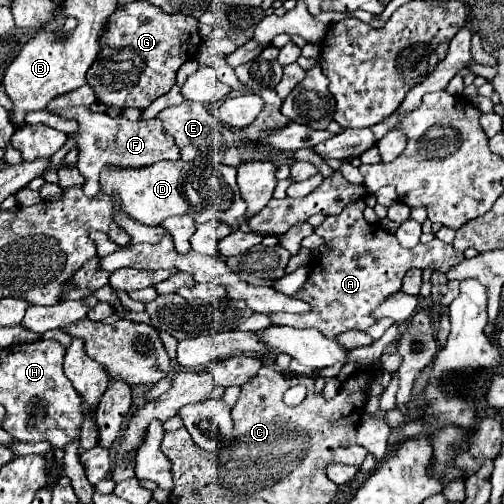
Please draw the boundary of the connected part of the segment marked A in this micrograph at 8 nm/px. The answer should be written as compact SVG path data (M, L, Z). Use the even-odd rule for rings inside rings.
M357 200L355 204L349 204L339 216L327 216L323 220L323 224L317 226L315 234L323 238L323 244L331 252L329 252L329 256L319 258L317 264L313 264L309 268L307 282L295 294L295 298L307 302L311 306L311 310L307 314L269 314L269 320L273 324L291 326L291 328L317 328L321 334L325 334L325 338L335 338L337 334L343 334L347 330L367 330L375 322L369 316L371 310L377 308L387 296L401 290L401 280L407 270L411 270L411 268L425 270L427 266L435 266L437 270L447 272L449 268L453 268L465 260L465 256L461 252L455 252L455 248L451 244L445 244L437 238L433 238L429 244L419 244L417 248L407 250L407 248L399 246L399 242L393 234L389 234L387 230L381 230L379 224L365 222L363 210L365 210L365 202Z

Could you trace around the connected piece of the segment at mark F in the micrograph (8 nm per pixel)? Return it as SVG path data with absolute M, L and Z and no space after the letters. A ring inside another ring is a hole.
M77 106L73 110L55 110L53 114L61 118L75 120L79 124L75 136L79 156L77 156L77 168L85 176L85 194L95 196L99 190L99 172L103 170L105 164L113 166L123 166L123 168L141 168L149 166L159 160L177 160L179 152L173 144L173 140L163 134L161 122L157 118L153 120L139 120L139 122L129 122L125 118L111 118L107 114L91 112L85 106Z

